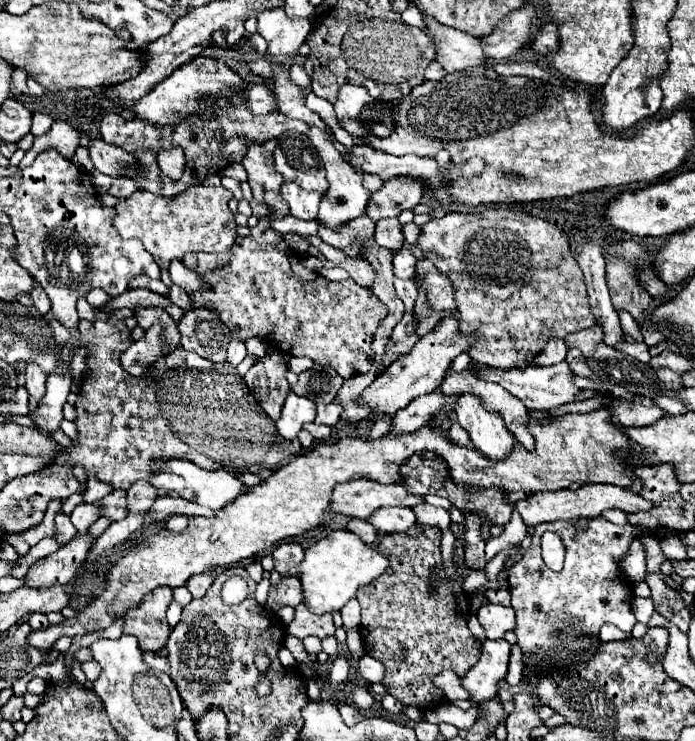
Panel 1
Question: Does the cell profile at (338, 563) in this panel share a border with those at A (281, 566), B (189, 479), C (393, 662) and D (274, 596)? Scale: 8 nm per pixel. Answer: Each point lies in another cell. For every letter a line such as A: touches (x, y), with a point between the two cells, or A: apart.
A: touches (301, 562)
B: apart
C: touches (380, 574)
D: touches (301, 589)

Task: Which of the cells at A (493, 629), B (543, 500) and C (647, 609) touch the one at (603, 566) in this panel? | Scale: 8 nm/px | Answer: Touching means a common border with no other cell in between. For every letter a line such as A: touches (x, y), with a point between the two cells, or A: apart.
A: touches (515, 616)
B: touches (555, 521)
C: touches (631, 609)

